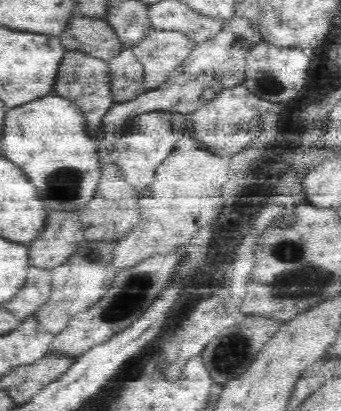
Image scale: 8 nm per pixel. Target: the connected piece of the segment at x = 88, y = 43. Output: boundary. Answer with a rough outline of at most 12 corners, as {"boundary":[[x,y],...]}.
{"boundary":[[74,17],[60,41],[109,62],[128,49],[110,22]]}

